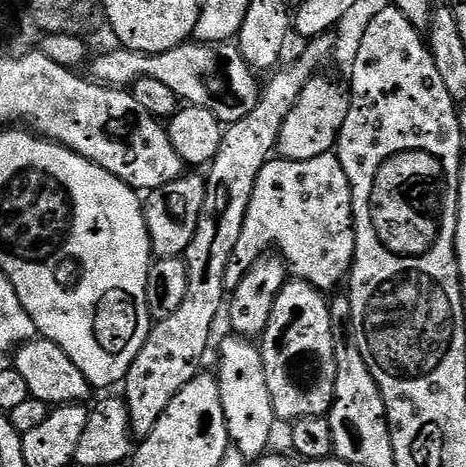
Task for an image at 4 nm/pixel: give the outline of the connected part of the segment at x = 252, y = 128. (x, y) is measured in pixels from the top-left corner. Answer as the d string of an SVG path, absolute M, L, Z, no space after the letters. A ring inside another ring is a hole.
M329 33L309 39L303 45L306 47L303 48L302 55L291 66L283 65L267 77L271 77L267 82L265 79L256 108L252 108L252 112L248 112L244 120L236 120L223 129L220 152L216 152L214 161L210 163L208 173L205 175L206 195L204 208L200 208L200 224L196 224L196 236L192 236L192 244L188 244L184 255L188 272L188 292L184 292L184 301L180 303L180 308L176 308L176 312L172 312L167 318L157 319L151 325L150 335L144 340L144 348L140 348L136 360L132 360L132 368L128 368L124 379L124 387L126 386L124 397L128 408L130 432L135 439L141 440L150 435L152 428L156 428L156 420L164 416L168 404L172 404L172 400L181 392L184 384L191 382L203 369L202 357L210 346L210 333L214 330L214 321L217 320L221 310L223 313L224 303L228 298L224 272L228 272L228 260L232 260L232 248L236 248L236 240L240 240L240 228L244 228L244 216L252 200L252 188L256 188L256 176L260 176L260 168L264 168L264 164L271 161L272 155L277 151L280 128L284 128L284 120L288 120L288 112L296 108L296 100L300 92L304 92L310 79L319 71L318 64L333 52L334 37L333 33Z

